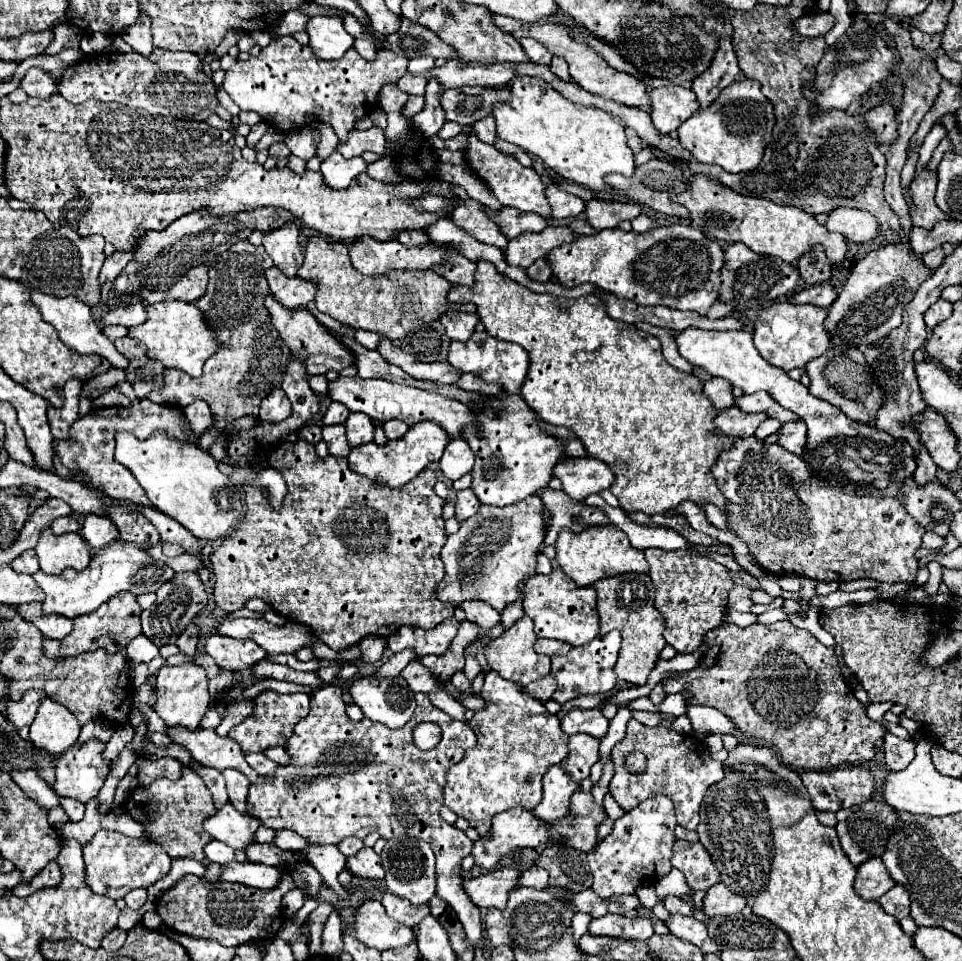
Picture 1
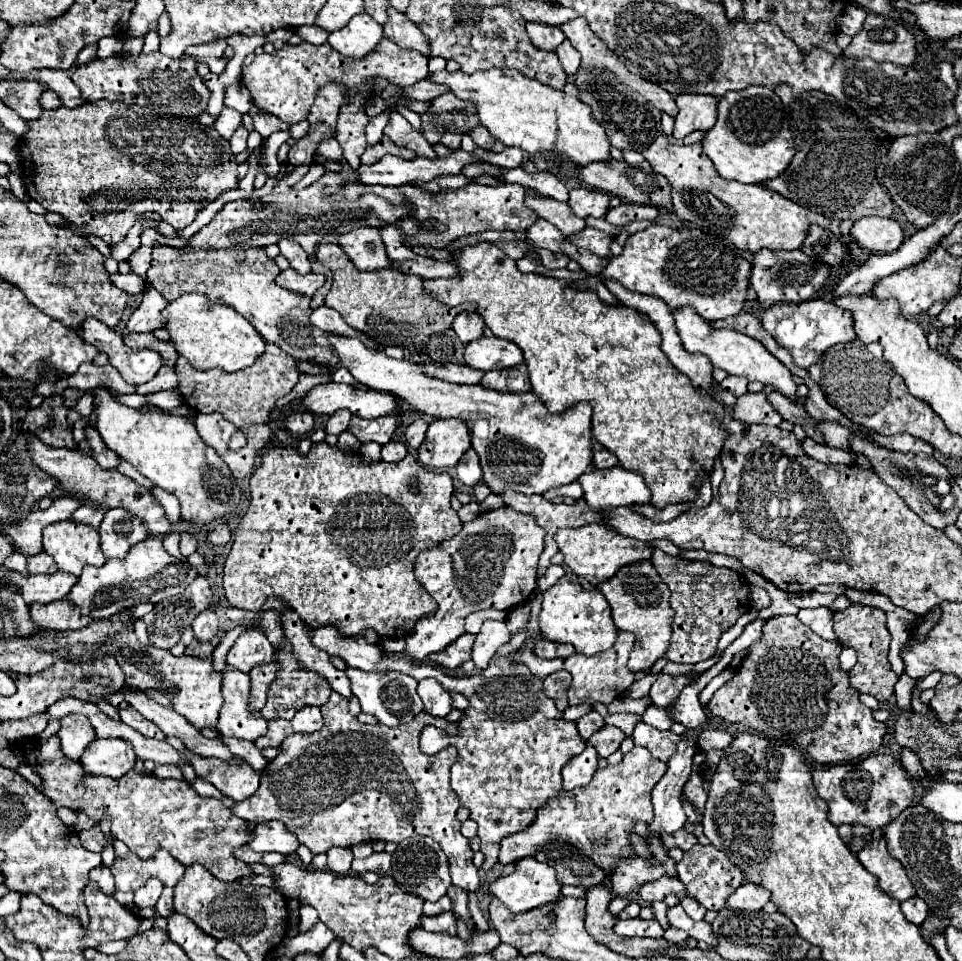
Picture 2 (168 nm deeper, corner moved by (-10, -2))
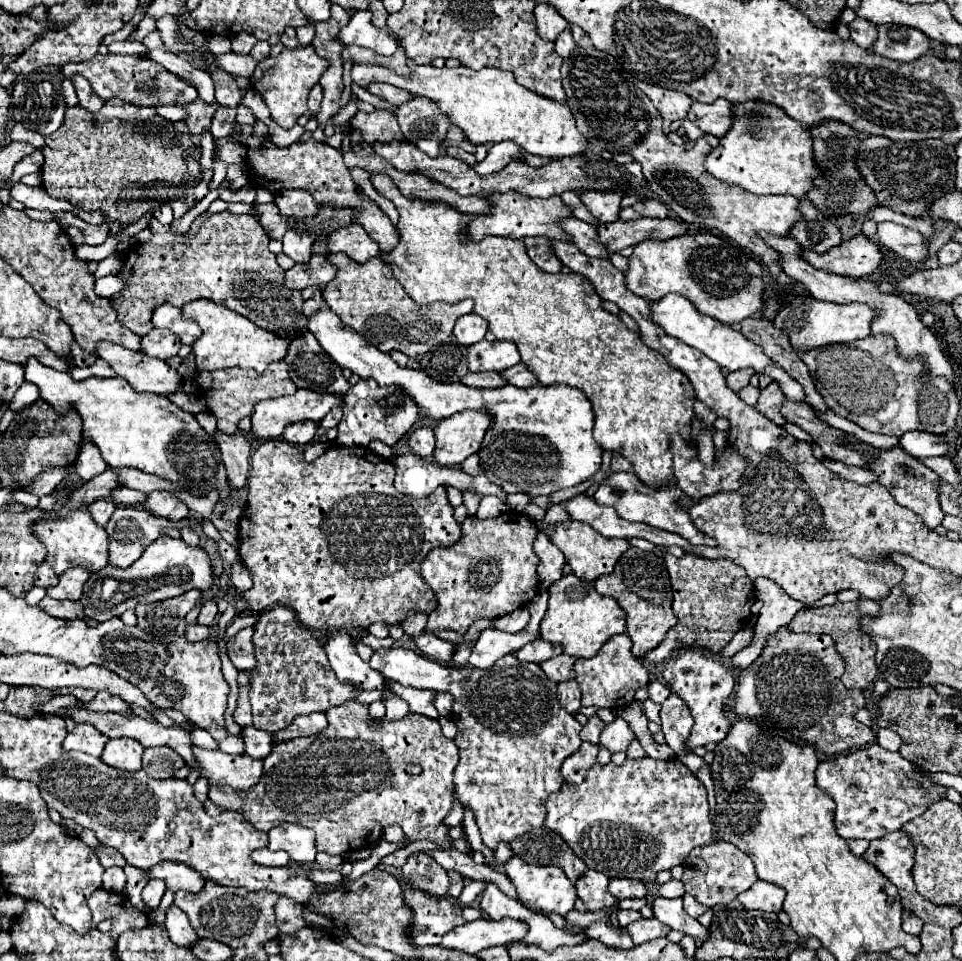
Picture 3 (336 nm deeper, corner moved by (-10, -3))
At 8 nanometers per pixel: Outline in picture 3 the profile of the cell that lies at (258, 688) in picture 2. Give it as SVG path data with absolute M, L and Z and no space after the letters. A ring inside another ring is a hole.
M241 671L239 673L239 701L237 701L237 709L233 713L233 719L243 727L243 725L251 725L251 705L249 705L249 679L251 679L251 671Z

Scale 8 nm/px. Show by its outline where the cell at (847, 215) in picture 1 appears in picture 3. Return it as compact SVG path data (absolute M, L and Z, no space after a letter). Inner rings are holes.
M879 223L877 225L877 241L883 249L893 251L895 255L911 261L921 263L927 255L925 239L919 231L913 231L909 227L897 225L897 223Z

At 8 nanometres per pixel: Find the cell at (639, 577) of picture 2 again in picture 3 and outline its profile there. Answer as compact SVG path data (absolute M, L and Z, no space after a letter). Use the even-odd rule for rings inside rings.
M631 547L617 561L615 571L609 575L601 575L595 581L595 589L601 595L611 595L627 615L627 637L633 641L633 655L643 657L651 649L655 649L667 635L667 631L677 623L677 617L671 611L671 583L661 557L653 553L645 553L637 547Z

